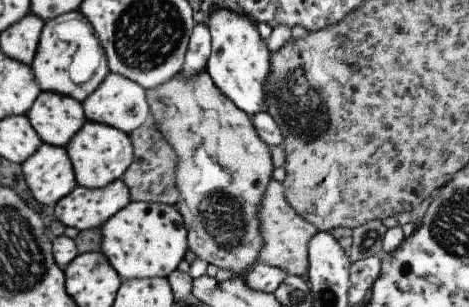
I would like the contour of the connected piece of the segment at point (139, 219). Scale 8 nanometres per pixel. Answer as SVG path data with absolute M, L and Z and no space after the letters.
M130 202L101 225L100 252L121 279L166 278L187 251L181 214L172 205Z

